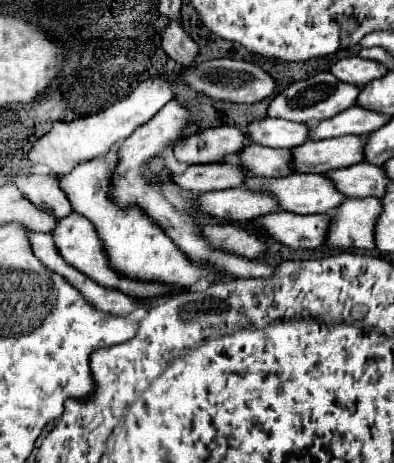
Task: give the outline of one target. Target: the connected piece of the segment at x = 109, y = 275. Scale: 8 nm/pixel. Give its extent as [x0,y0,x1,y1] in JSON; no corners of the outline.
[52,213,178,299]

